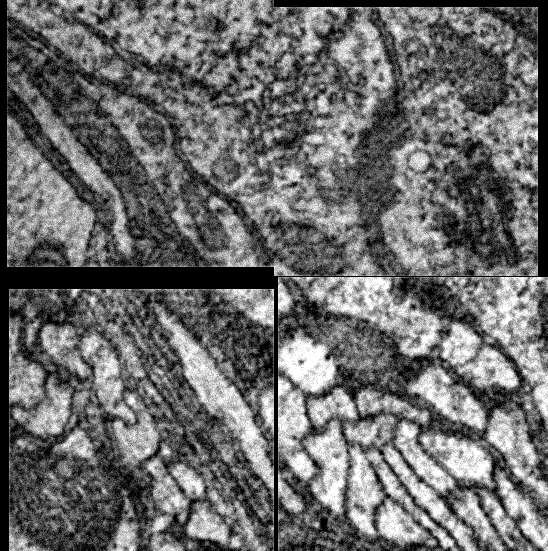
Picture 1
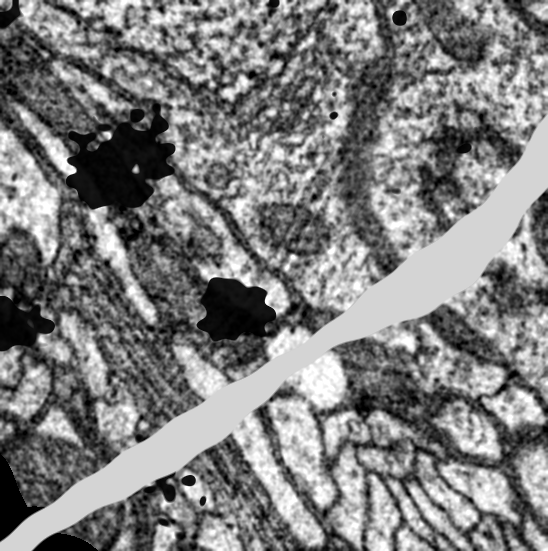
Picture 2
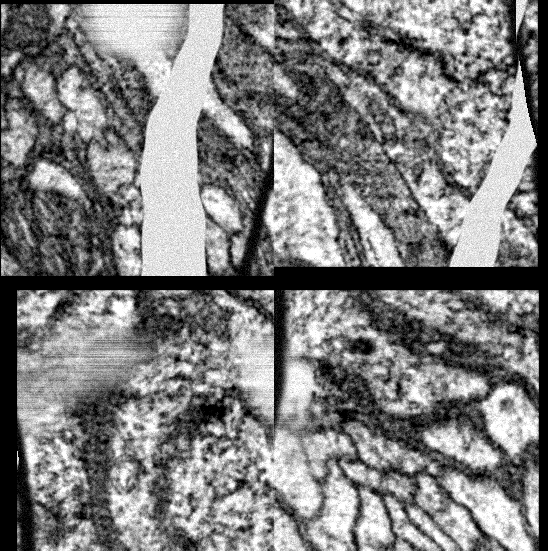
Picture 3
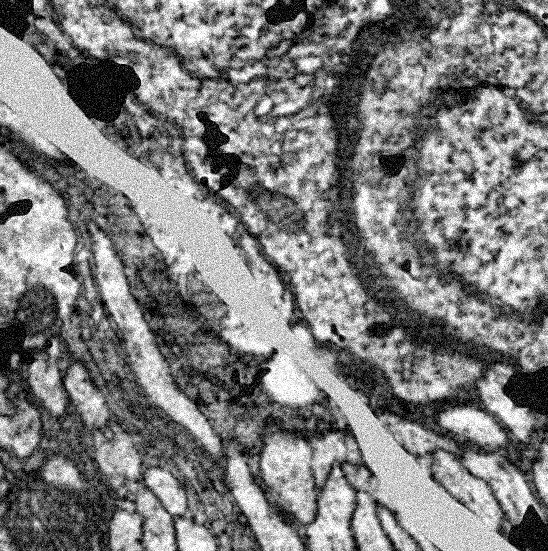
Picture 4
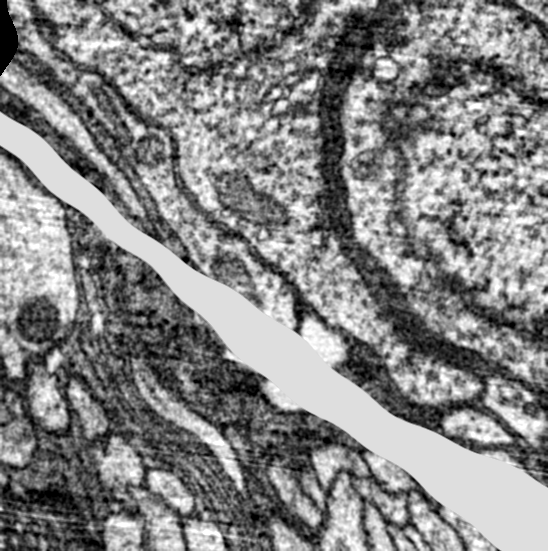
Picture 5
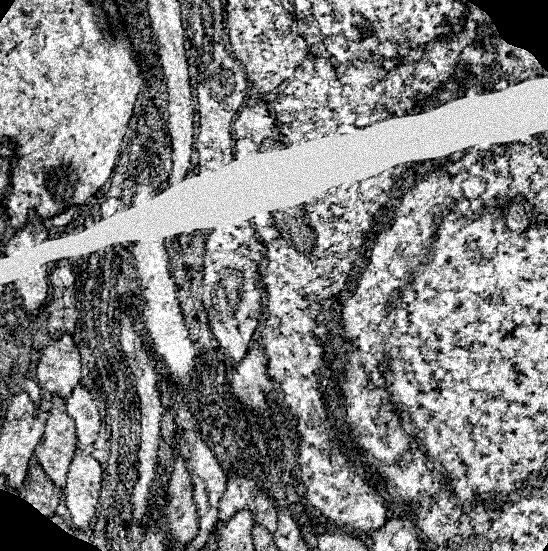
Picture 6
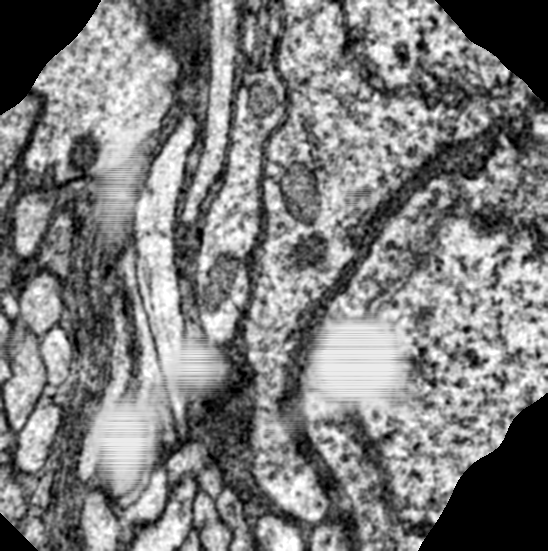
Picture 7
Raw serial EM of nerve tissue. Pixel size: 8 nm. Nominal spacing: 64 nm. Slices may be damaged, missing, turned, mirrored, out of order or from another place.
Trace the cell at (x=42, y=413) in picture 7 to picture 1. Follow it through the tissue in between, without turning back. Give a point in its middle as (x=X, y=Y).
(x=204, y=524)

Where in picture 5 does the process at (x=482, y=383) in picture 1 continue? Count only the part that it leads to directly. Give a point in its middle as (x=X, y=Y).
(x=508, y=398)

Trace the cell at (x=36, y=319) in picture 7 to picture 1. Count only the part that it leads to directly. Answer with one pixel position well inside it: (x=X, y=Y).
(x=137, y=443)

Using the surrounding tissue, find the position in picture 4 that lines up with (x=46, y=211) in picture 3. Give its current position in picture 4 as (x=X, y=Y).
(x=51, y=496)

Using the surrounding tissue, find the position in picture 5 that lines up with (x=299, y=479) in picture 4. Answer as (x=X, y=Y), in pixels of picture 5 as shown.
(x=304, y=476)

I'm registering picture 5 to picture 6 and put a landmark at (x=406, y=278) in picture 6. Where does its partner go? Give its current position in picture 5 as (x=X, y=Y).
(x=383, y=183)

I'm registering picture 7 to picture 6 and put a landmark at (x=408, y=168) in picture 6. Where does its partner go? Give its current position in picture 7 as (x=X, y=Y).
(x=426, y=176)

